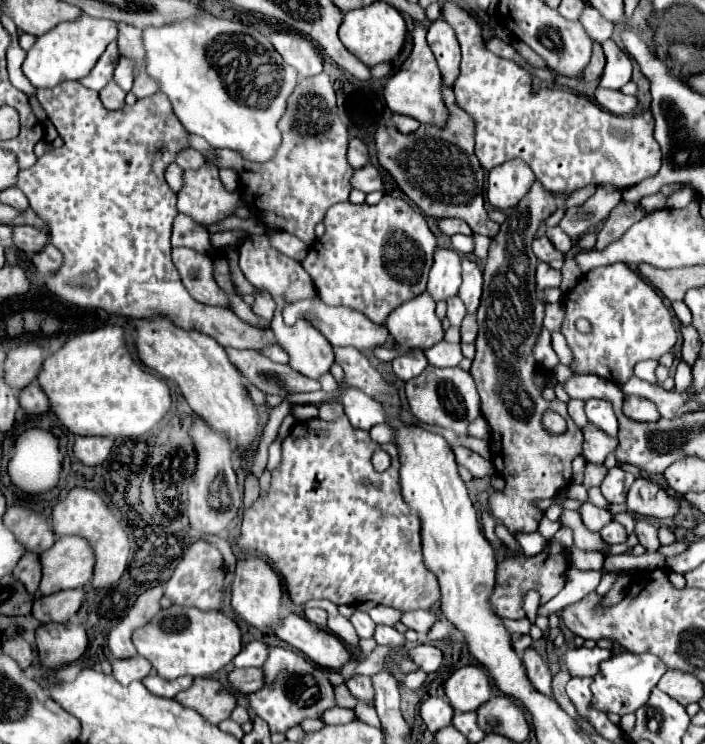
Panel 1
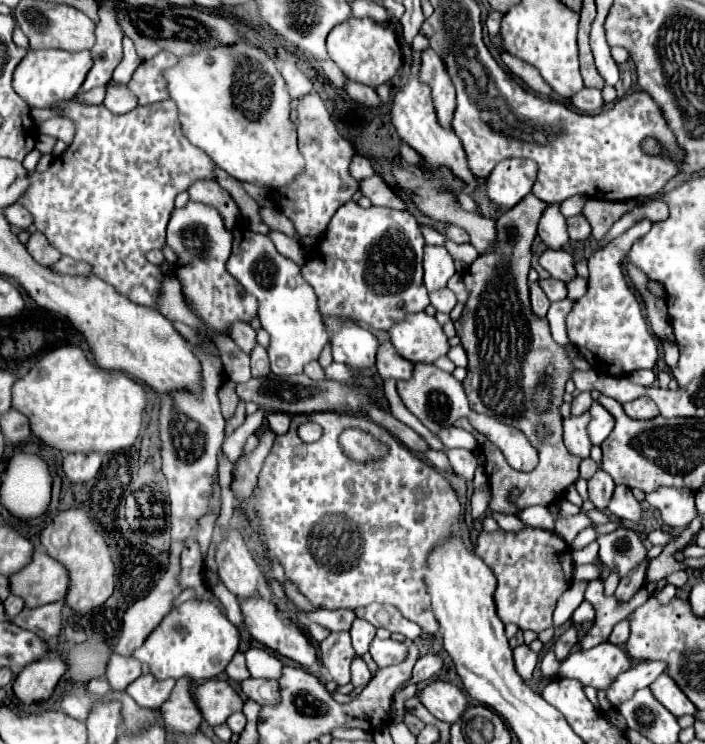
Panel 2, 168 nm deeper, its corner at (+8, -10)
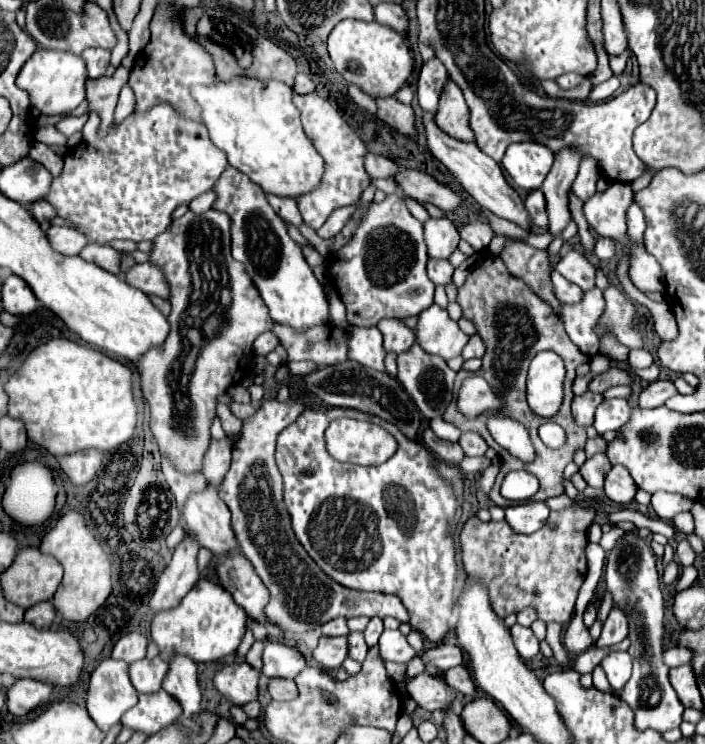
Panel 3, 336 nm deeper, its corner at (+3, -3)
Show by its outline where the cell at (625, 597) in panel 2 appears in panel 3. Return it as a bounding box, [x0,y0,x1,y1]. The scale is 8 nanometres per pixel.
[597,609,627,647]

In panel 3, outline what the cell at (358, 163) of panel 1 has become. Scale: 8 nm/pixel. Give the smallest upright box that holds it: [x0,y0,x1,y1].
[365,153,399,179]

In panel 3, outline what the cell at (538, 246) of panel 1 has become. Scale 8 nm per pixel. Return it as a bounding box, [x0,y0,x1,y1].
[555,251,595,291]

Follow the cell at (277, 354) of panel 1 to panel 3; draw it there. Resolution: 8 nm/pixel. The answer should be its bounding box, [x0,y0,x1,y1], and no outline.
[127,263,169,301]

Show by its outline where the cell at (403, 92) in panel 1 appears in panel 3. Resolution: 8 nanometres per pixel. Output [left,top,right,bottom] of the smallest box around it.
[423,111,529,229]

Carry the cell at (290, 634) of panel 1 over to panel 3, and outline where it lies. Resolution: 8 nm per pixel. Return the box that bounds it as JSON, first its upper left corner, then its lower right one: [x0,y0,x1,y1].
[215,551,269,625]

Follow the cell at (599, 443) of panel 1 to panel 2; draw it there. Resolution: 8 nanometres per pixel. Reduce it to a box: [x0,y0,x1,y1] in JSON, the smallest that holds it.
[564,412,590,458]

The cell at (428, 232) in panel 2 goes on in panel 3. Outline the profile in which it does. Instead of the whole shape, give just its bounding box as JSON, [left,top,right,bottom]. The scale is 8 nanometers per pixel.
[405,199,431,223]

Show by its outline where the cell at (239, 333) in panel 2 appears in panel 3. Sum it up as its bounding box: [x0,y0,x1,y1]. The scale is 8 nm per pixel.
[253,331,279,355]

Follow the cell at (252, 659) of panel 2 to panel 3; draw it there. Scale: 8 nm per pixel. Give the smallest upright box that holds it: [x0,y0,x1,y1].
[263,641,307,679]

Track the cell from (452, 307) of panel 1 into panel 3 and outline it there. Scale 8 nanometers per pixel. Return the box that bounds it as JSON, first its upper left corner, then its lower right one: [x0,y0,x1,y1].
[427,261,453,287]

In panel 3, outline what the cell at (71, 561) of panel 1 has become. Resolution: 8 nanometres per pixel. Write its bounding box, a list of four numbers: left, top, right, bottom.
[1,547,63,609]

